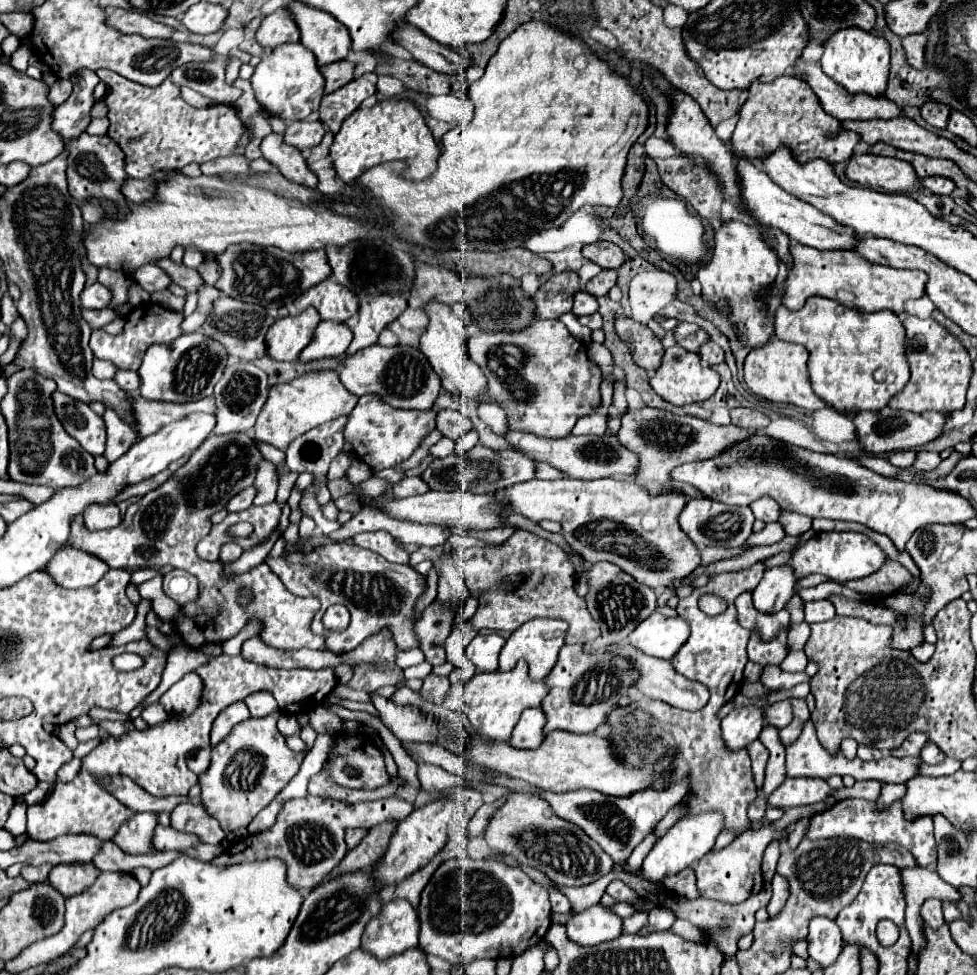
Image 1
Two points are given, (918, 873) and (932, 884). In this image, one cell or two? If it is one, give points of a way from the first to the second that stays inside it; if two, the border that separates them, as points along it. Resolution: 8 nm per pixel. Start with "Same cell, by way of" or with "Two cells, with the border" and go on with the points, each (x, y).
Same cell, by way of (925, 877)

